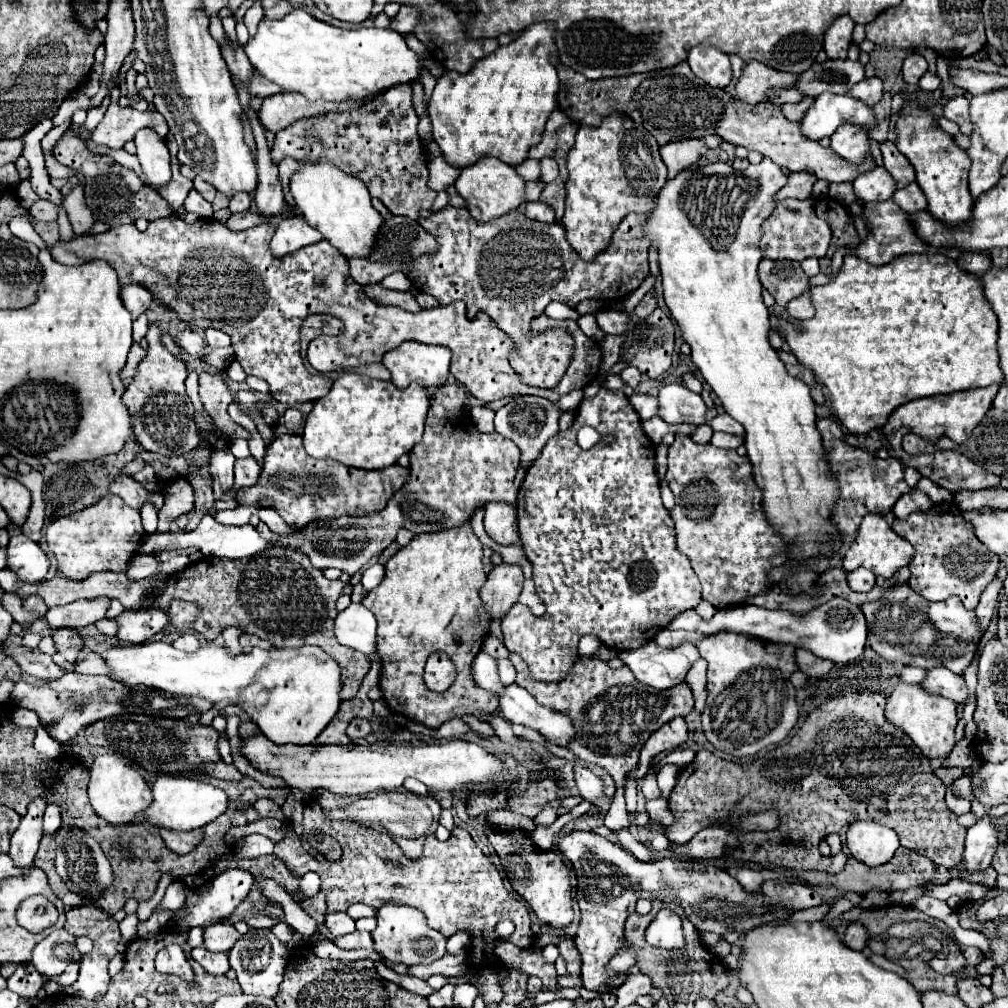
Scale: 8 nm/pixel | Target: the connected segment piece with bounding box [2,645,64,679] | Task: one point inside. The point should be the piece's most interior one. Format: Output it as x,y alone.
32,661

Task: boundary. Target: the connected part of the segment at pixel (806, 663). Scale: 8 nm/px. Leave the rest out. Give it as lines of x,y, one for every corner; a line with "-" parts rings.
798,649
796,651
796,661
798,661
800,671
804,671
810,677
824,677
834,665
832,661
826,661
826,659
820,659
820,657
812,655
808,649

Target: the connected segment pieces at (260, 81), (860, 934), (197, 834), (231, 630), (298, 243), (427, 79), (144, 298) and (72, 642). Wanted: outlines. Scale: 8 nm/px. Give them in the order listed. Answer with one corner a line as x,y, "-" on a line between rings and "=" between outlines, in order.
254,75
250,81
248,81
248,93
260,97
260,99
266,99
270,95
276,95
280,91
280,87
268,79
264,79
262,75
=
850,923
848,929
846,929
846,935
844,935
844,943
854,949
854,951
862,951
866,947
866,941
868,941
868,931
862,923
=
160,829
160,835
162,835
166,847
170,851
178,853
178,855
190,853
204,839
204,831
202,829
194,829
194,831
168,831
168,829
=
228,627
228,629
222,631
224,647
230,649
230,655
234,655
234,653
240,655
240,653
242,653
242,647
240,647
240,643
238,643
238,637
240,637
240,629
236,629
236,627
=
296,215
296,217
284,217
278,223
276,235
270,241
270,249
274,251
274,255
284,257
304,245
318,241
322,241
322,235
314,227
310,227
306,219
300,219
300,215
=
423,69
419,81
424,86
424,92
425,92
424,100
425,100
425,105
427,106
430,97
432,95
432,92
434,90
434,87
436,85
437,79
434,76
432,76
429,71
=
136,283
134,285
124,285
120,295
122,295
122,303
130,311
132,319
138,319
152,303
152,295
142,285
136,285
=
58,629
54,633
54,643
56,643
58,653
66,661
74,661
78,651
84,647
84,639
80,637
80,633
76,629

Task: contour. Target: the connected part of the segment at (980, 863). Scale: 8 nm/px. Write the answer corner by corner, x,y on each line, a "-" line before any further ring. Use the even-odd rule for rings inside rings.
986,815
978,823
974,823
966,833
966,847
964,847
964,859
962,865
968,873
984,871
990,867
992,855
998,847
996,829
990,823
992,819

